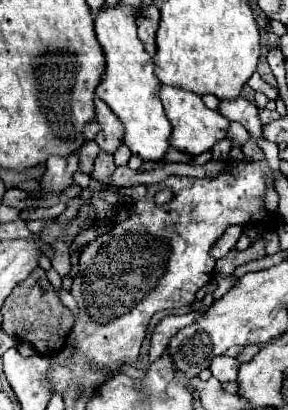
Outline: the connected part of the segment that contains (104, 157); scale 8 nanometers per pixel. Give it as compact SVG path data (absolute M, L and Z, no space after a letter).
M99 152L97 154L97 158L95 158L95 168L93 168L93 178L97 178L97 180L101 180L101 182L105 182L109 176L111 176L111 172L115 170L115 164L113 164L113 154L109 154L109 152Z

